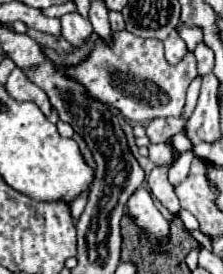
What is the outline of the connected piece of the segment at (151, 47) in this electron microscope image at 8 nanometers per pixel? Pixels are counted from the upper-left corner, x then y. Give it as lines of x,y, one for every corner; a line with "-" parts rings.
115,31
111,47
97,41
85,63
65,71
73,79
79,79
95,99
113,105
127,119
145,123
155,117
179,117
183,113
187,87
195,79
195,55
187,53
177,65
171,65
163,57
163,41

